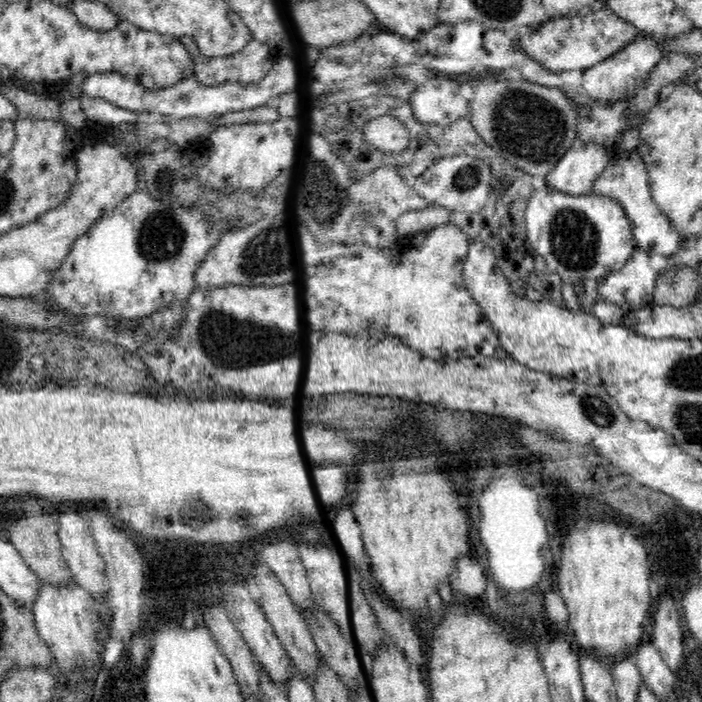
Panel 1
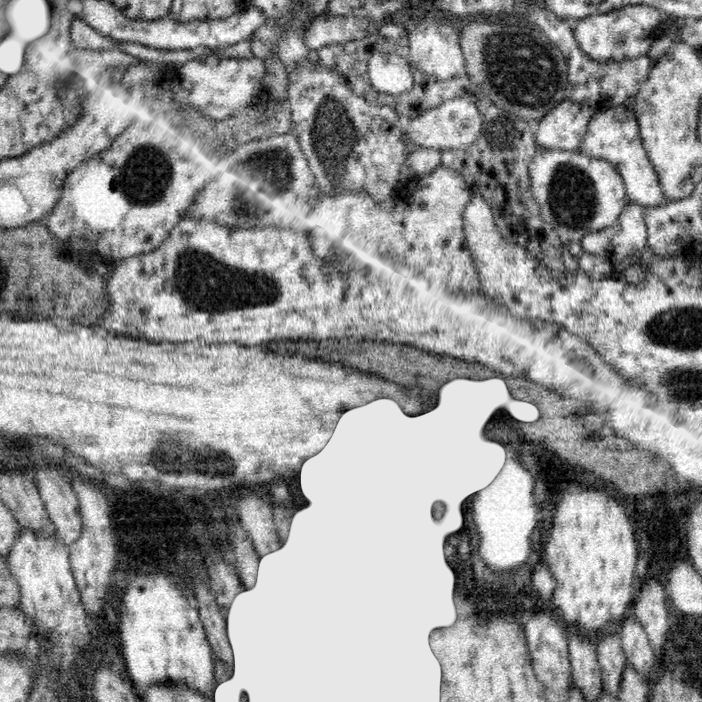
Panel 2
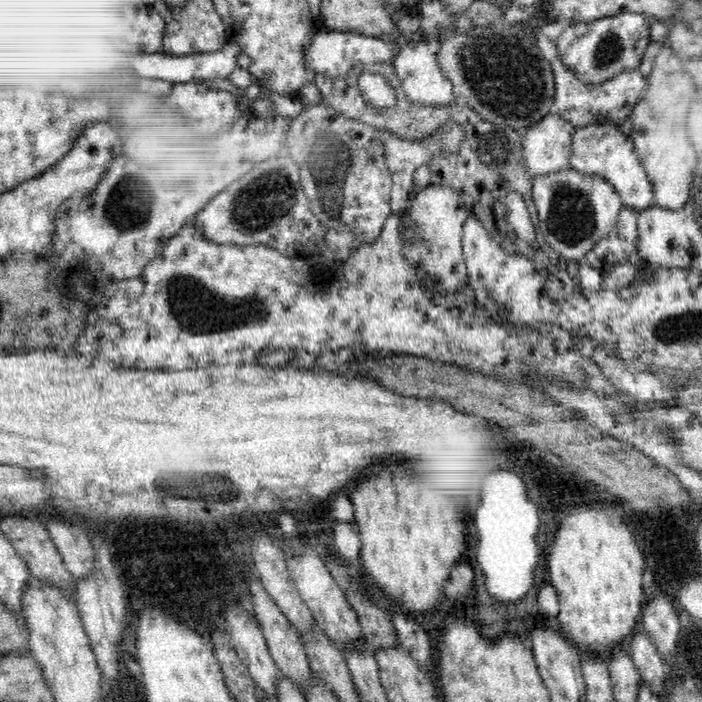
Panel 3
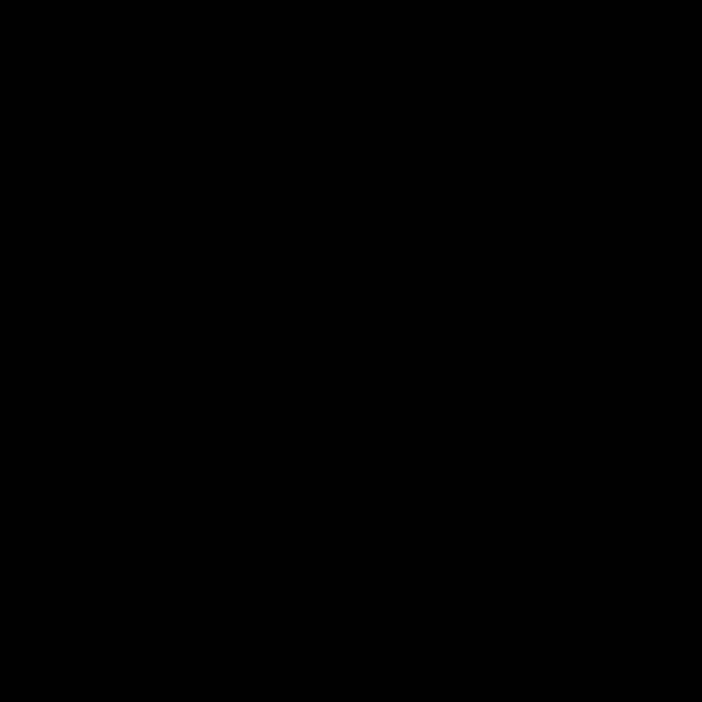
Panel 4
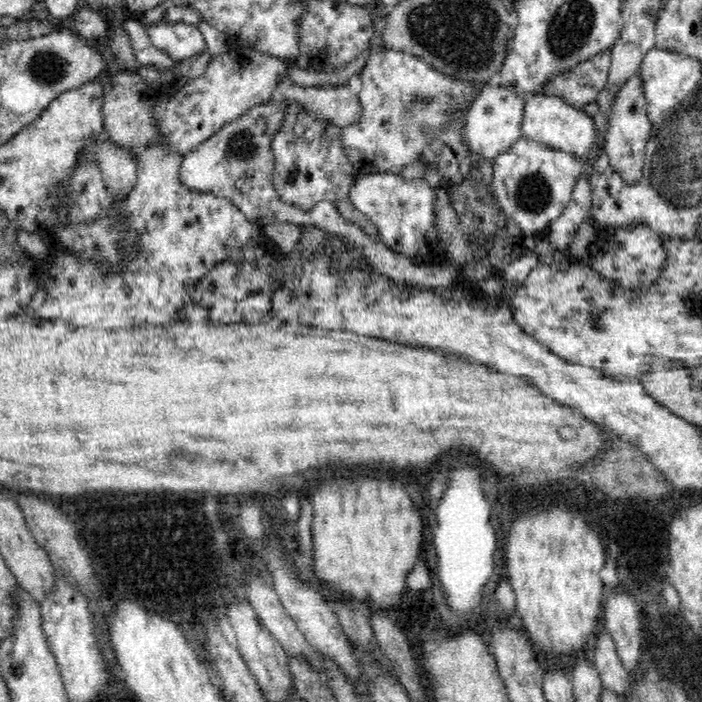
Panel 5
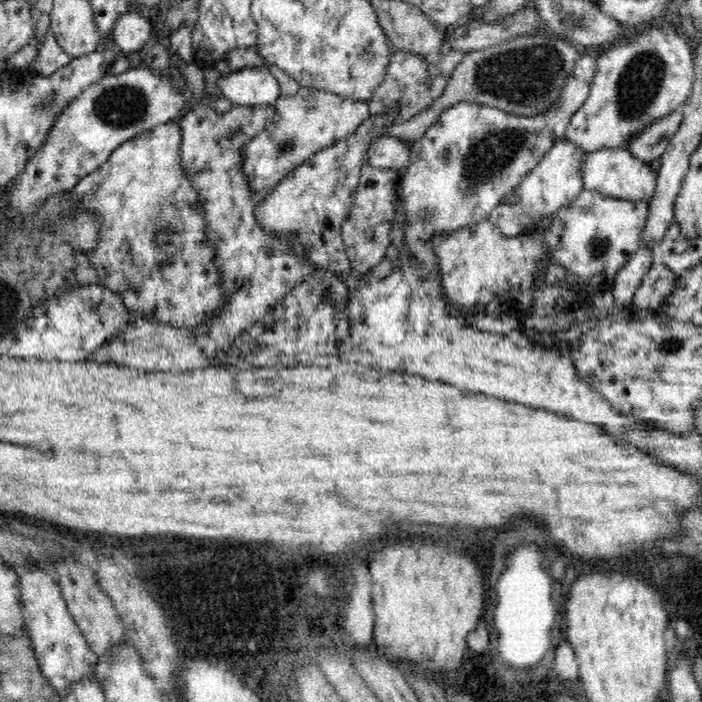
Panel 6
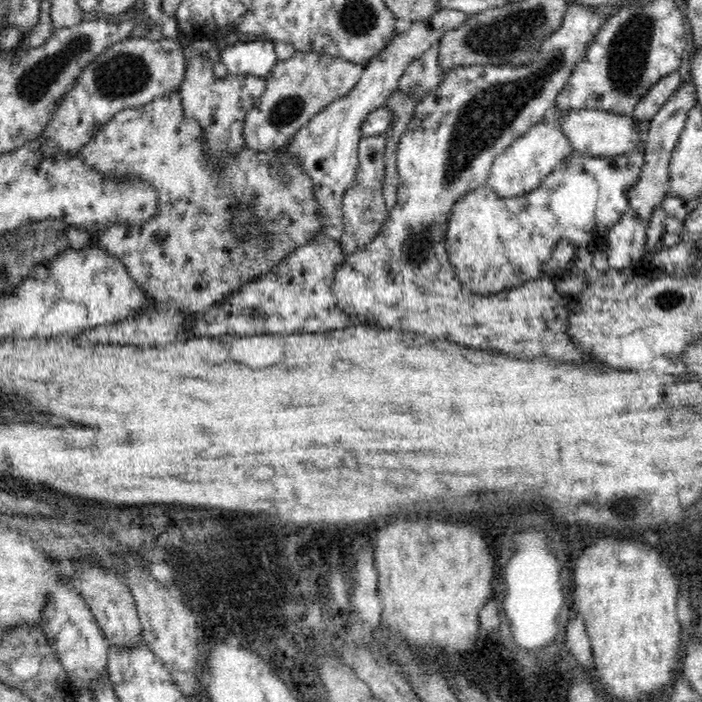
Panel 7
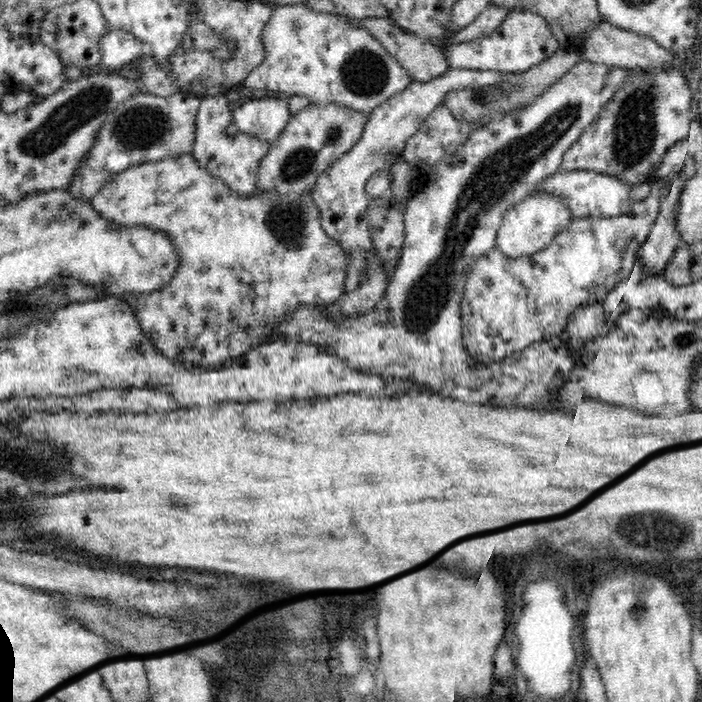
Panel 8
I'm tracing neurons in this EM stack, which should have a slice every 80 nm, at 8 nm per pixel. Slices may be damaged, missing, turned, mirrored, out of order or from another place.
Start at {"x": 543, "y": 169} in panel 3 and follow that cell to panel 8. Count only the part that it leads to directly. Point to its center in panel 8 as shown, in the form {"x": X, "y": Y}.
{"x": 531, "y": 226}

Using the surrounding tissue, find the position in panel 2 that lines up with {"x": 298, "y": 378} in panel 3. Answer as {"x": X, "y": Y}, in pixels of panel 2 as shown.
{"x": 306, "y": 359}

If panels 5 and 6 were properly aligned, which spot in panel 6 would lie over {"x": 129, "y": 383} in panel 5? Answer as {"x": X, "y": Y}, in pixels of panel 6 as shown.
{"x": 192, "y": 426}

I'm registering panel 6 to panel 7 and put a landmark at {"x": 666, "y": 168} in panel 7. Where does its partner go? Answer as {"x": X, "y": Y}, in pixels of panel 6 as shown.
{"x": 672, "y": 212}

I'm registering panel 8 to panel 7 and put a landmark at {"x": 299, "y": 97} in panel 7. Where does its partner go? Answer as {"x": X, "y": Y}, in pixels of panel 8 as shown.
{"x": 305, "y": 155}

